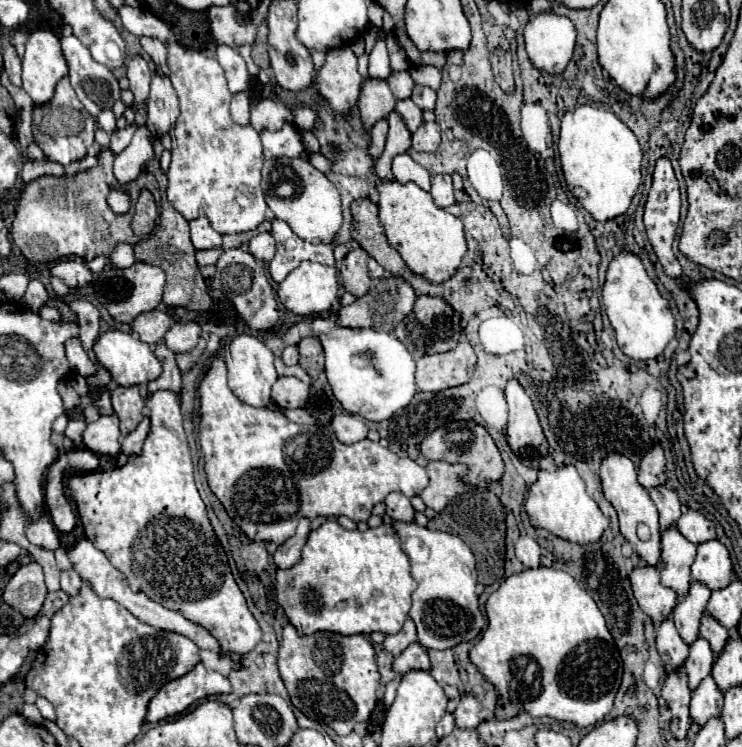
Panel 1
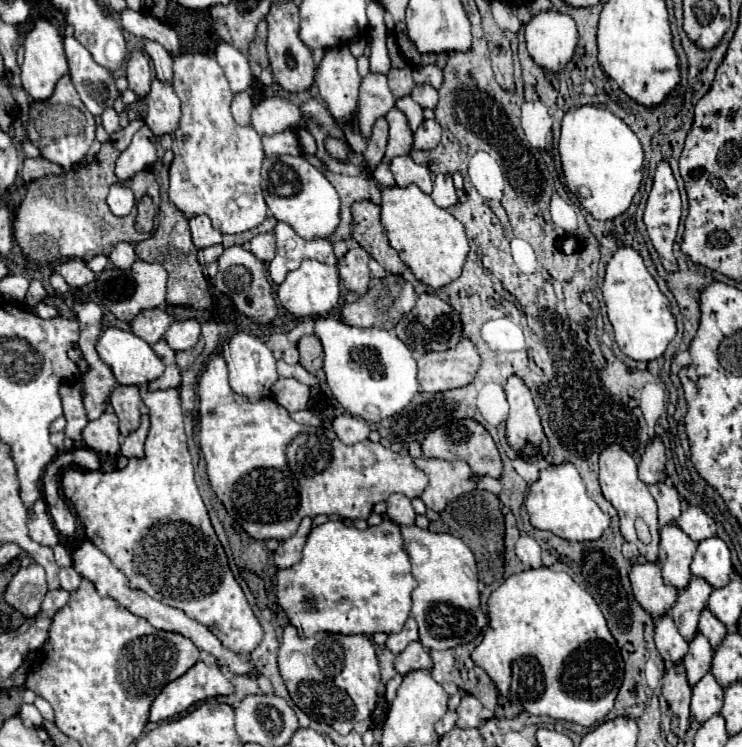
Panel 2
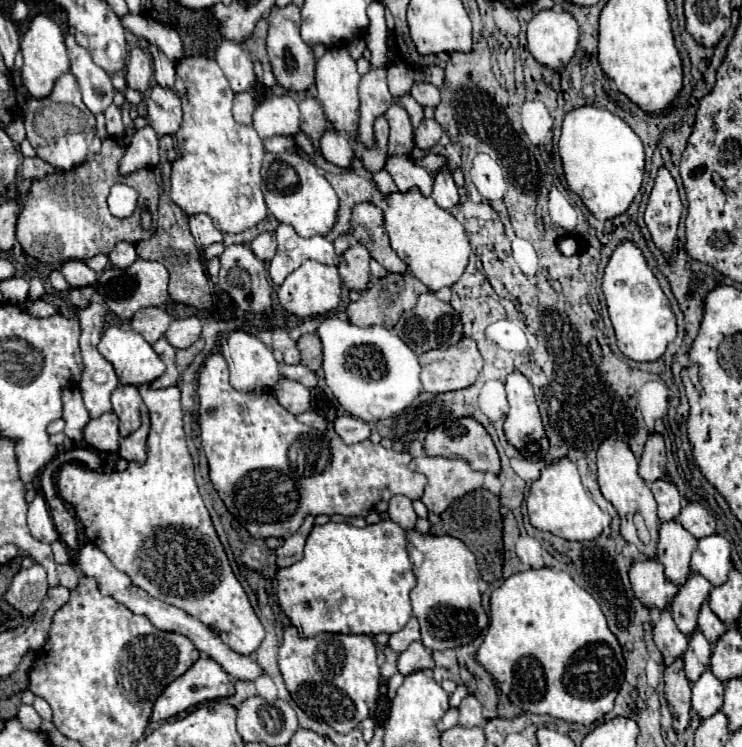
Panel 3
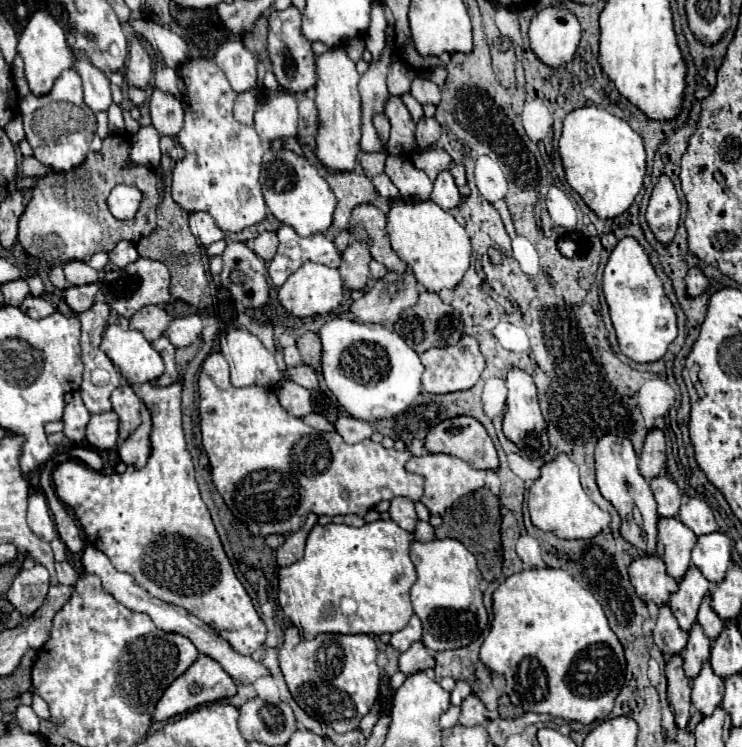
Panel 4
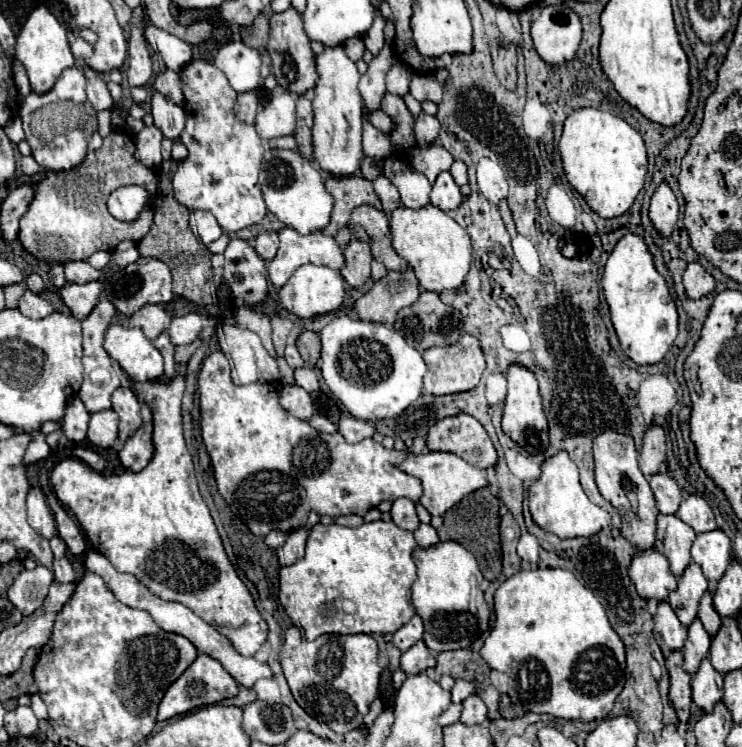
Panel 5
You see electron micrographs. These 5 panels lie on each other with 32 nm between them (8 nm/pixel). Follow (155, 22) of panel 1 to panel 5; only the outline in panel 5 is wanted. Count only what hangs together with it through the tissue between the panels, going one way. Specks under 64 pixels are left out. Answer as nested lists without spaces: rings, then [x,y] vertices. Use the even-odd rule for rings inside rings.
[[[146,24],[144,26],[144,38],[156,46],[156,50],[162,54],[166,66],[174,72],[180,72],[190,60],[192,60],[192,50],[190,46],[180,40],[178,36],[156,28],[154,24]]]

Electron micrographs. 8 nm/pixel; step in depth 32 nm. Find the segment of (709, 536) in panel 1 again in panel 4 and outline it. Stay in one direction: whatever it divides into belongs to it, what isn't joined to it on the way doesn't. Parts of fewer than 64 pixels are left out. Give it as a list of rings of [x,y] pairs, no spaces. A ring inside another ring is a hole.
[[[690,498],[686,504],[682,504],[678,512],[678,520],[688,526],[696,536],[704,536],[710,532],[716,532],[716,520],[712,510],[696,498]]]

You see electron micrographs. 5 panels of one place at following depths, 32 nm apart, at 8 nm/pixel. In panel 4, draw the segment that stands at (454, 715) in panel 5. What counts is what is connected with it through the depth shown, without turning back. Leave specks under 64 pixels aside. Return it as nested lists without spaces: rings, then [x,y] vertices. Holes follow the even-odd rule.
[[[450,706],[439,720],[440,728],[443,730],[458,724],[458,716],[460,716],[460,708],[458,706]]]

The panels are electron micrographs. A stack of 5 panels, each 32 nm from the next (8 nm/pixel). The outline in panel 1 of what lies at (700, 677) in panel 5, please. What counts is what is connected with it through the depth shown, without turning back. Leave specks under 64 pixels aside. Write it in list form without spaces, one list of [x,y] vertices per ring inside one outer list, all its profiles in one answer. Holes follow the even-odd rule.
[[[712,676],[704,678],[700,686],[692,692],[692,702],[690,702],[692,722],[698,726],[704,726],[710,718],[720,716],[722,700],[724,700],[724,694],[718,690]]]

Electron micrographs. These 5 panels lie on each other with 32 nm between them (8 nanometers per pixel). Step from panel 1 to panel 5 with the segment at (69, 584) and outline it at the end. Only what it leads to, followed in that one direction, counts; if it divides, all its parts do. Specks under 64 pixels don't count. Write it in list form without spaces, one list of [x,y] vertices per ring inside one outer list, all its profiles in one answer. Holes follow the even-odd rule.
[[[66,558],[54,560],[54,578],[56,578],[56,582],[64,582],[64,584],[74,582],[76,576],[74,576],[74,570]]]

